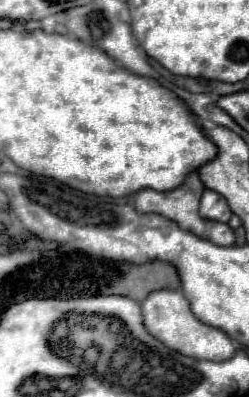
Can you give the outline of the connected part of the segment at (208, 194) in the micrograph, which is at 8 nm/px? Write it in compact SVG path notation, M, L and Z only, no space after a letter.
M203 190L199 214L205 220L217 220L217 222L229 222L229 218L231 218L231 210L229 210L227 200L213 190Z

